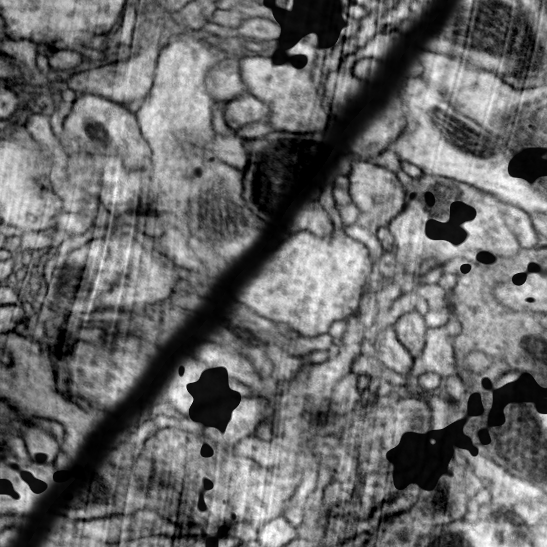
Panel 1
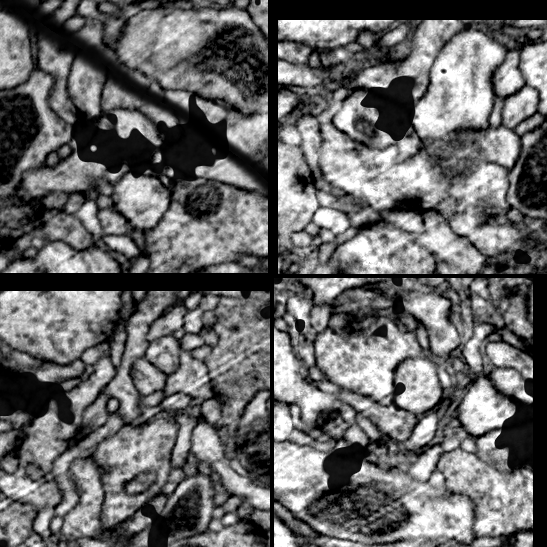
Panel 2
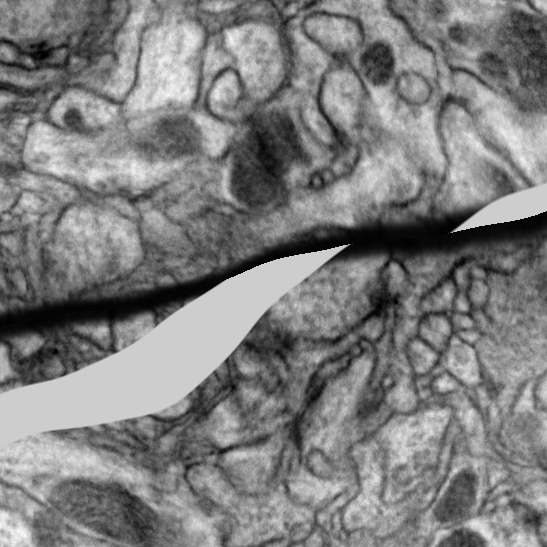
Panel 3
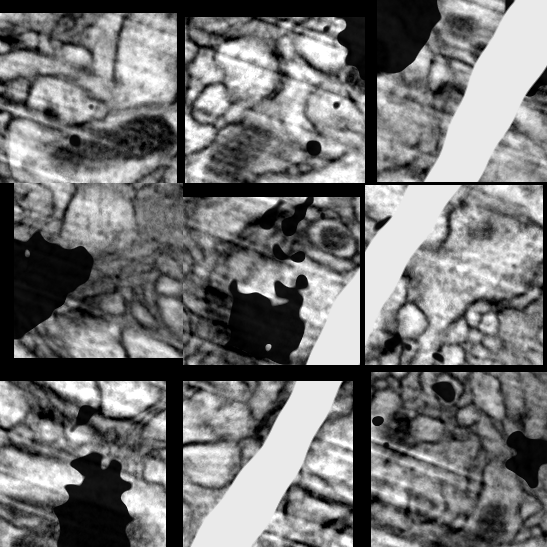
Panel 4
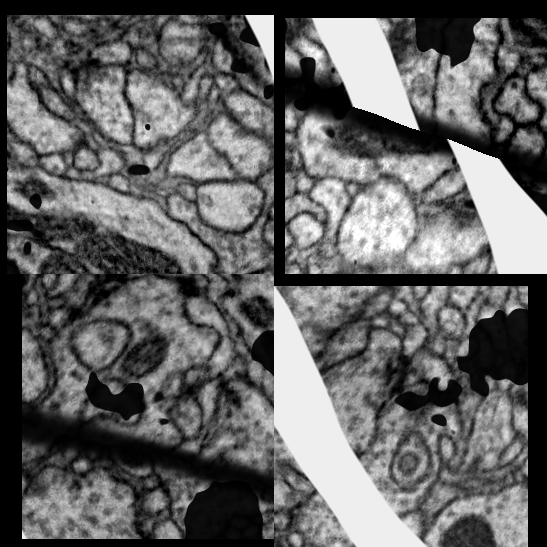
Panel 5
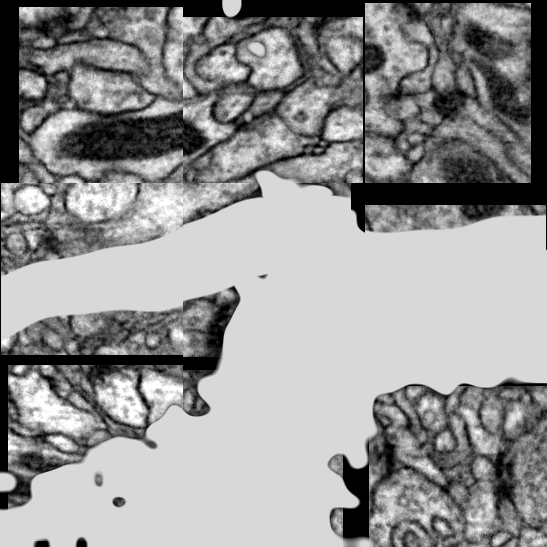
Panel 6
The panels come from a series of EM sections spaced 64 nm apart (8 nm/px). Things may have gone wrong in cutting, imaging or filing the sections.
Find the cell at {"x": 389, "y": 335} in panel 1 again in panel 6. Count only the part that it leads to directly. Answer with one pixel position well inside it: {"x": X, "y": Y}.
{"x": 431, "y": 409}

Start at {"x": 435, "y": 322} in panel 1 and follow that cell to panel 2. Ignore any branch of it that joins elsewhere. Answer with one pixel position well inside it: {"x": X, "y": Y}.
{"x": 190, "y": 342}

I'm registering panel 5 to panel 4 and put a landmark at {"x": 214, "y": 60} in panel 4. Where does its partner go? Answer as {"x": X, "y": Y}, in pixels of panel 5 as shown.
{"x": 522, "y": 93}

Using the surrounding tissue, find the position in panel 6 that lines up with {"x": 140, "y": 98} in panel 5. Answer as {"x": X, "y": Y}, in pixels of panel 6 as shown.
{"x": 154, "y": 392}

